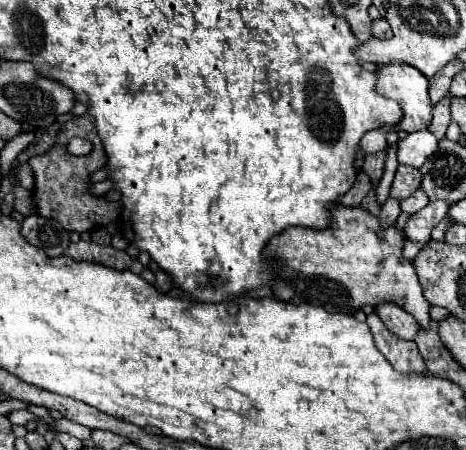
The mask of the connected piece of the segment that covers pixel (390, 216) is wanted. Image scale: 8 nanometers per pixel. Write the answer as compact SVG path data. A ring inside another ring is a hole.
M392 198L386 200L386 204L382 206L382 212L380 212L380 216L378 216L378 222L380 222L382 228L394 226L394 222L396 222L396 218L398 218L398 214L400 214L400 206L398 206L398 204L400 204L398 200L392 200Z

